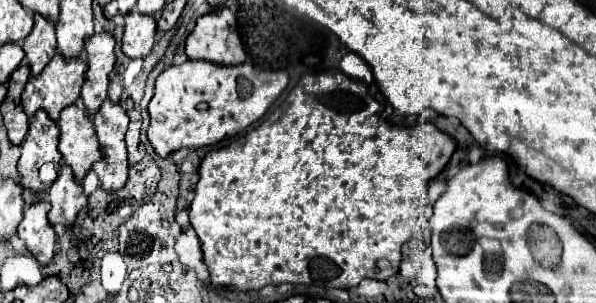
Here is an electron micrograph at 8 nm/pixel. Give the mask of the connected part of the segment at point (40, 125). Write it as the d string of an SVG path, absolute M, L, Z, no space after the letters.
M38 110L30 118L28 134L24 142L20 144L22 156L18 160L18 172L22 174L22 186L30 188L34 192L46 190L46 184L42 184L38 170L42 164L60 162L60 152L58 152L58 124L44 114L44 110Z

